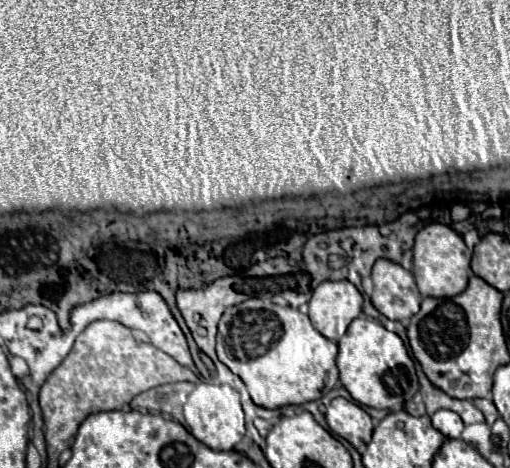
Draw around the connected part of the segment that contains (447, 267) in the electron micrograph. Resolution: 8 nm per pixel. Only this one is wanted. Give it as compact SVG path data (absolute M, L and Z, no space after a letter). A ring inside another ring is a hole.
M431 223L417 233L413 245L413 275L423 297L453 297L457 293L463 293L471 277L469 263L471 251L463 243L461 235L449 225Z

